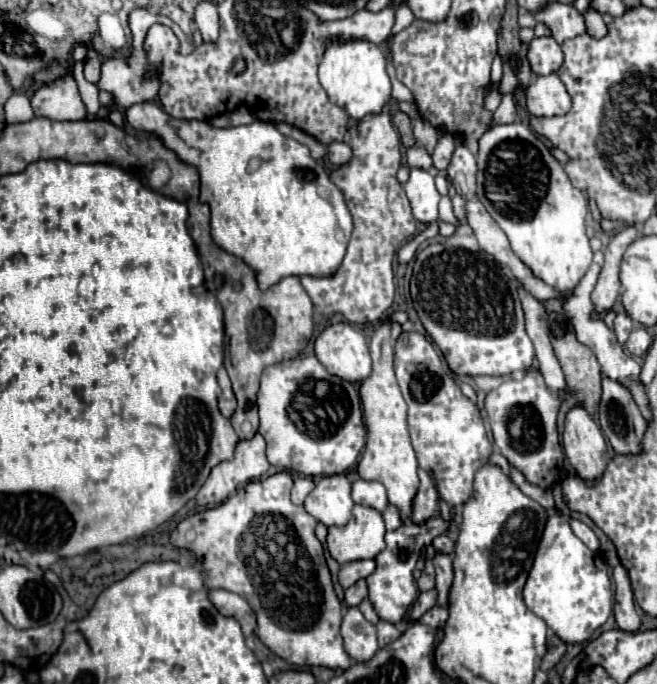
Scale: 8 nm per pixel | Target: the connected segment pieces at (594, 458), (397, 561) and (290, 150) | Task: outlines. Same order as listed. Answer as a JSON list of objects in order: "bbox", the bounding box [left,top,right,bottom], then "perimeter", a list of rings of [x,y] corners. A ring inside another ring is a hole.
[{"bbox":[564,404,606,482],"perimeter":[[[576,404],[566,414],[564,450],[582,480],[594,482],[602,476],[606,468],[606,440],[582,404]]]},{"bbox":[366,518,446,624],"perimeter":[[[436,518],[436,532],[430,530],[430,526],[416,526],[412,522],[404,522],[398,530],[386,532],[386,548],[376,556],[376,570],[366,578],[368,582],[368,598],[374,604],[374,610],[382,620],[388,620],[392,624],[400,622],[408,608],[418,598],[418,586],[414,580],[414,568],[420,558],[420,548],[430,544],[434,536],[442,534],[446,530],[446,522],[442,518]]]},{"bbox":[124,102,352,290],"perimeter":[[[138,102],[130,108],[124,110],[126,112],[126,120],[130,126],[134,126],[136,130],[146,130],[146,132],[156,132],[164,144],[174,150],[178,154],[178,158],[186,164],[192,164],[198,168],[200,172],[200,200],[206,202],[212,210],[212,238],[214,242],[224,248],[226,252],[242,258],[250,268],[254,268],[258,272],[258,286],[262,290],[270,288],[272,284],[280,282],[282,278],[286,276],[304,276],[304,274],[310,274],[310,276],[330,276],[342,262],[344,254],[346,254],[346,246],[348,246],[348,240],[350,240],[350,234],[352,234],[352,216],[346,208],[346,202],[344,202],[344,196],[342,192],[338,190],[338,186],[334,186],[326,174],[326,170],[320,166],[318,168],[318,162],[312,160],[310,156],[310,150],[306,146],[302,146],[300,142],[292,140],[292,138],[286,138],[282,136],[274,124],[266,124],[266,122],[252,122],[248,126],[236,126],[236,128],[212,128],[208,122],[198,122],[198,120],[192,120],[192,122],[186,122],[186,120],[174,120],[170,118],[164,110],[160,110],[158,106],[154,106],[152,102]]]}]

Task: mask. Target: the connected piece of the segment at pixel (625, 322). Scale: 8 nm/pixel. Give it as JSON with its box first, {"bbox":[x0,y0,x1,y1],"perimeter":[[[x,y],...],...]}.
{"bbox":[614,312,634,346],"perimeter":[[[620,312],[620,314],[616,314],[616,320],[614,320],[614,334],[616,334],[616,338],[618,338],[618,342],[624,346],[624,342],[628,340],[628,334],[630,334],[630,330],[634,328],[634,322],[628,318],[628,314],[624,314],[624,312]]]}

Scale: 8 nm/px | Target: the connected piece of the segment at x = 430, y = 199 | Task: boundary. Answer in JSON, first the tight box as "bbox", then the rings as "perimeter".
{"bbox":[404,168,440,224],"perimeter":[[[410,168],[410,180],[404,184],[406,196],[412,204],[412,214],[416,220],[430,224],[438,220],[440,194],[434,186],[434,176],[422,168]]]}

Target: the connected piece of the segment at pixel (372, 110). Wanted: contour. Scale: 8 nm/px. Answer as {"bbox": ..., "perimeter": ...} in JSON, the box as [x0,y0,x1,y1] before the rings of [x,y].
{"bbox":[318,40,392,120],"perimeter":[[[332,40],[322,56],[318,78],[330,102],[342,106],[354,120],[360,120],[366,114],[378,114],[382,106],[392,98],[384,52],[380,50],[380,46],[366,40],[346,40],[346,42]]]}

